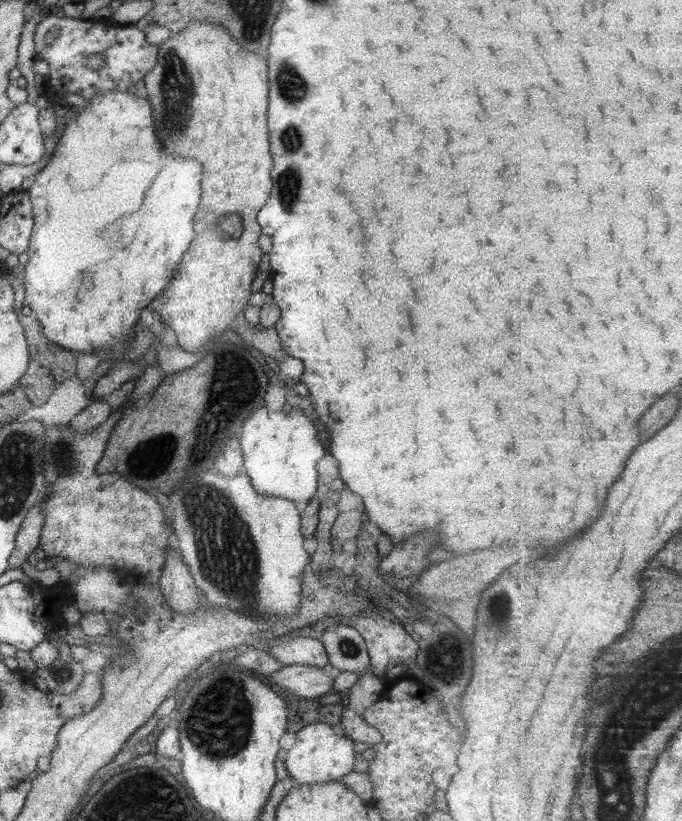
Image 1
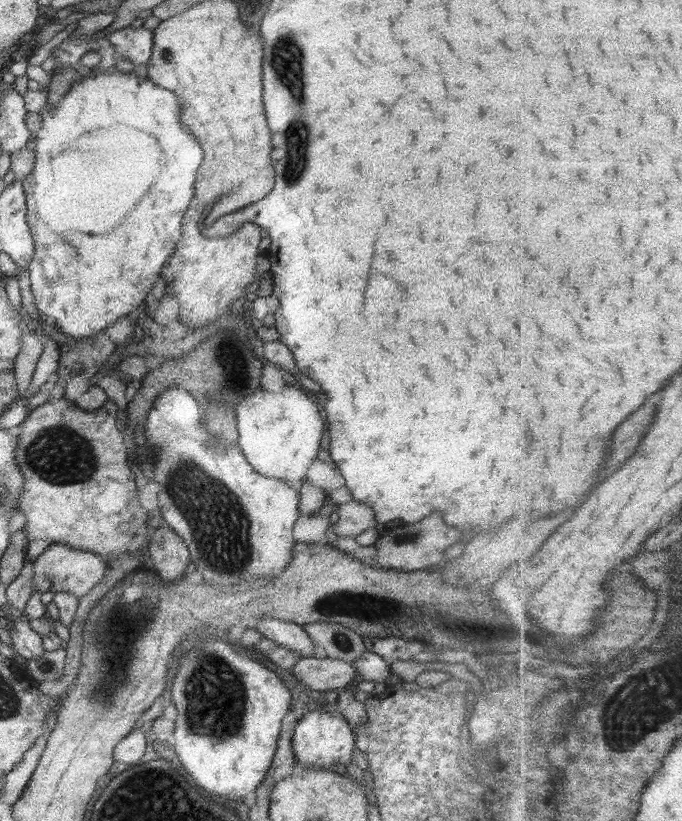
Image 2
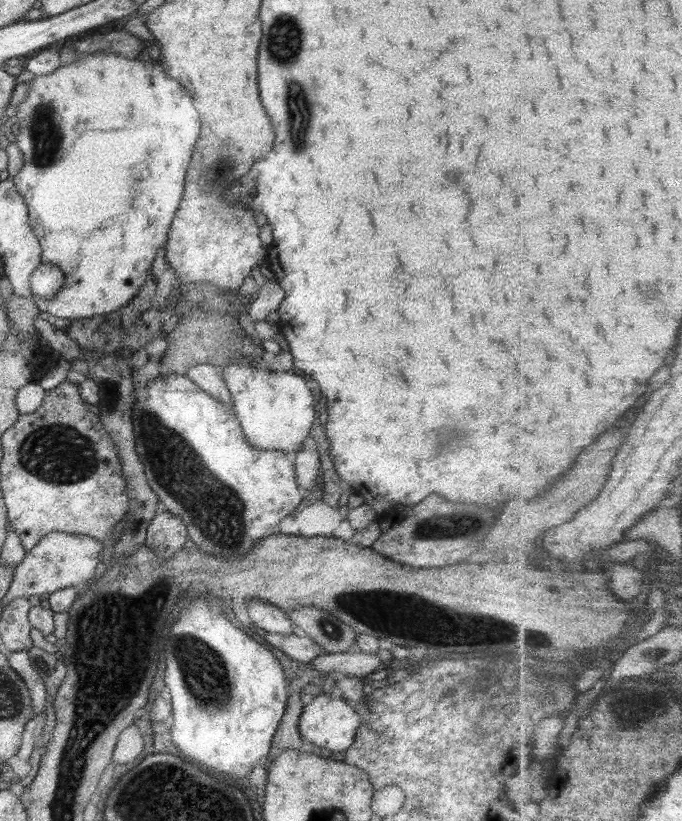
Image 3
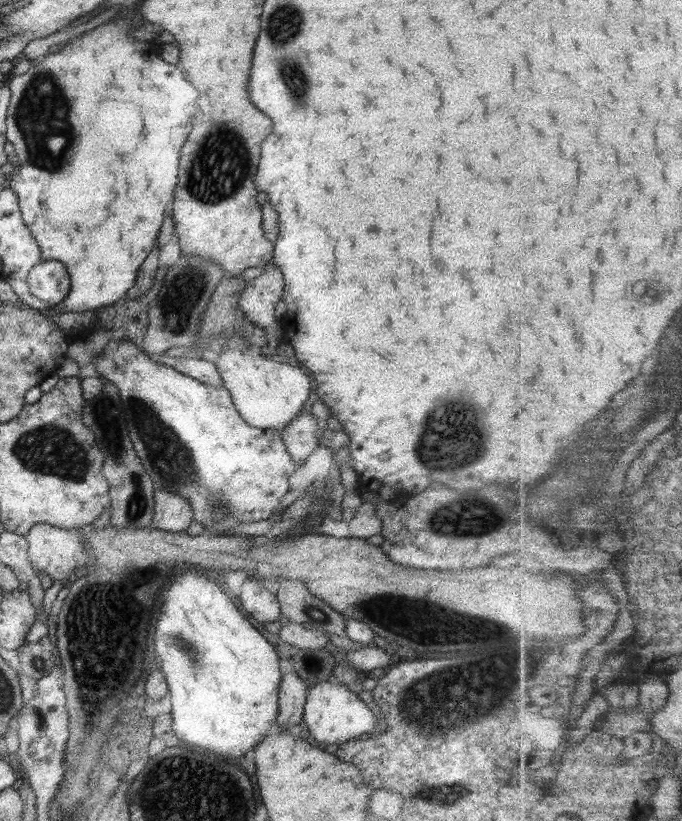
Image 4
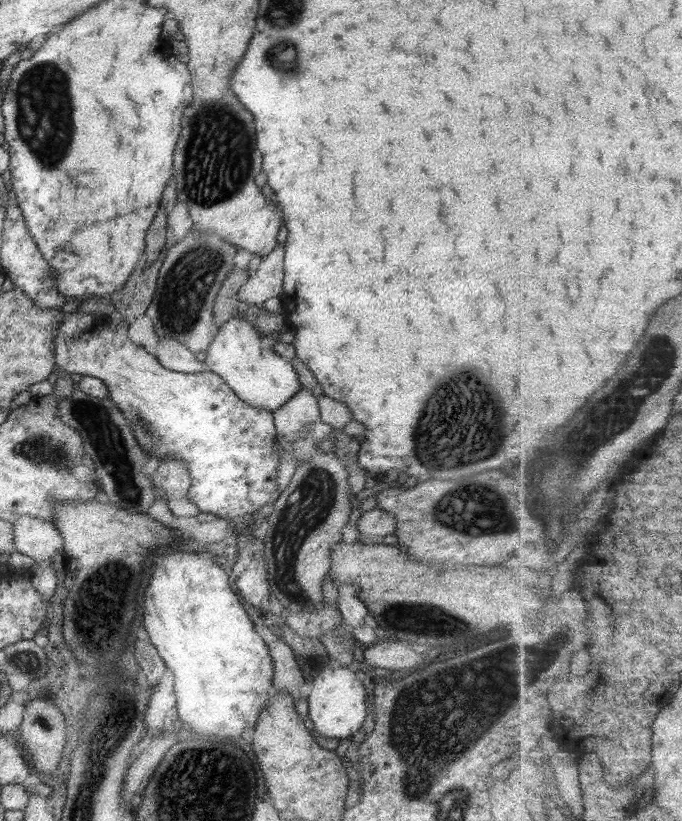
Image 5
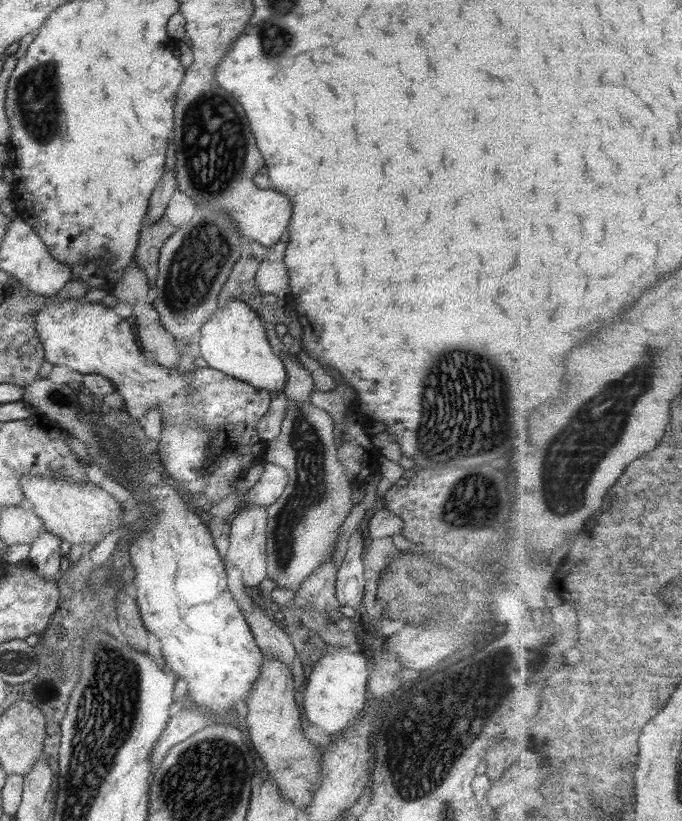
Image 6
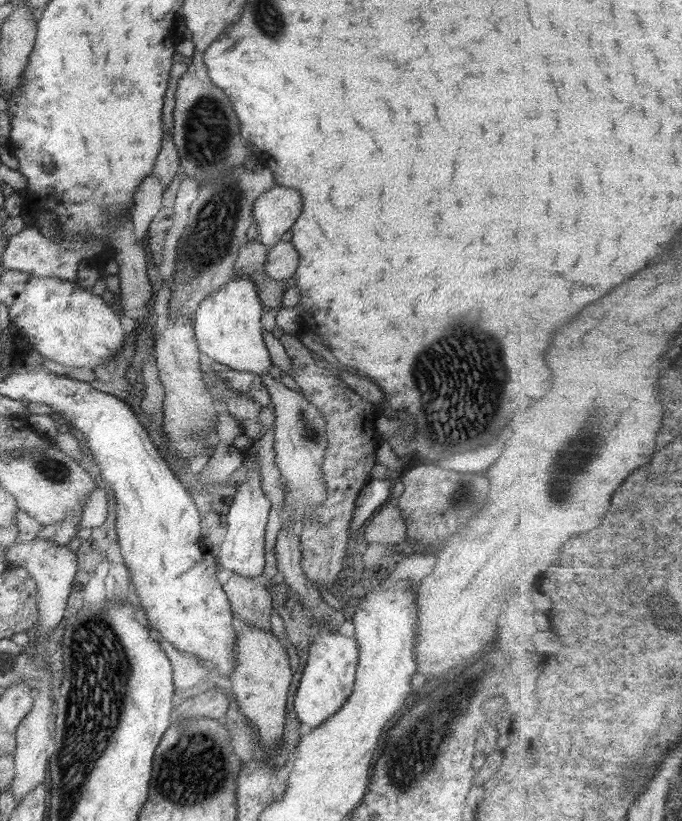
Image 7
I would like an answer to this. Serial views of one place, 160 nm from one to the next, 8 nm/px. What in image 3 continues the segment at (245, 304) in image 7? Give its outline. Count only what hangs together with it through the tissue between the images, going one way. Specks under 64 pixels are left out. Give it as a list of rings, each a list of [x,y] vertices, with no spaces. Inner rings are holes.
[[[228,363],[219,369],[231,395],[233,413],[244,441],[258,450],[297,452],[309,436],[316,403],[299,372],[264,371],[253,365]]]

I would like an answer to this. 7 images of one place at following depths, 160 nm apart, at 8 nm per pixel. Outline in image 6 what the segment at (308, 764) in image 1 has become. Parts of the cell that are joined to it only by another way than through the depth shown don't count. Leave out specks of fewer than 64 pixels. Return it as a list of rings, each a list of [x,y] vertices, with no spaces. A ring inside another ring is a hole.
[[[330,647],[305,679],[303,718],[329,736],[339,735],[358,718],[366,702],[369,660],[357,650]]]

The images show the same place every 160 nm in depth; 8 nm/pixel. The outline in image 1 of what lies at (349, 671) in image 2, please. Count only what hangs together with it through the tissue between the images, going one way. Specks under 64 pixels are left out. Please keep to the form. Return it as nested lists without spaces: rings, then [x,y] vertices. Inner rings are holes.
[[[306,664],[282,666],[277,672],[264,678],[264,682],[278,692],[292,692],[299,698],[313,698],[329,693],[335,670]]]

